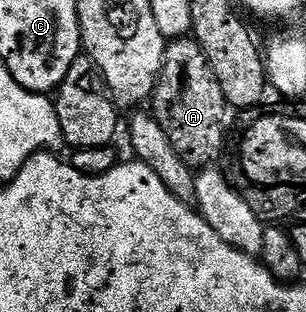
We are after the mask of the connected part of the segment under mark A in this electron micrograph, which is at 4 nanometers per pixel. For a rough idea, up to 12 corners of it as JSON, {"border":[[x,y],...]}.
{"border":[[197,40],[167,43],[152,114],[191,170],[211,167],[228,105]]}

